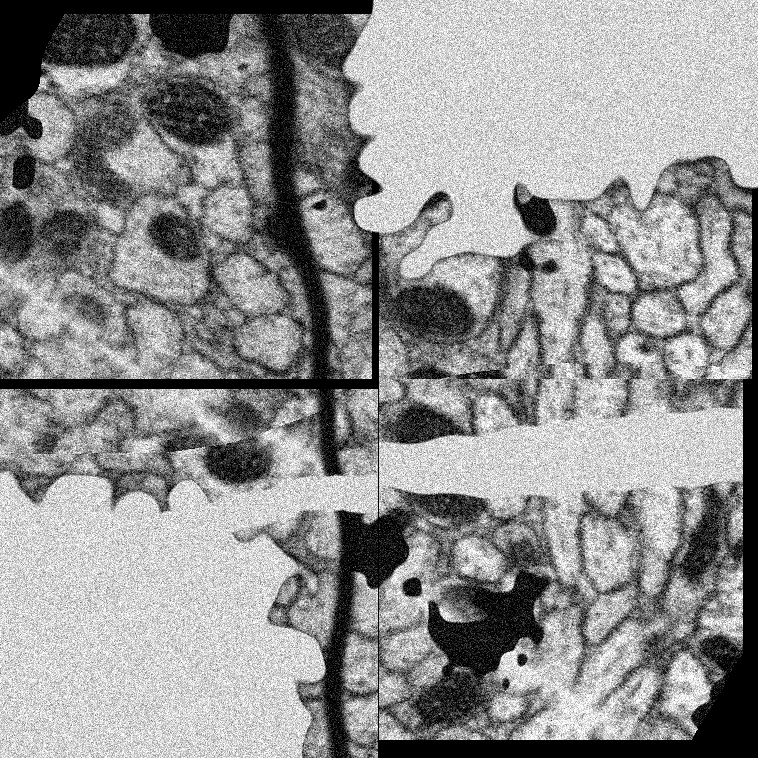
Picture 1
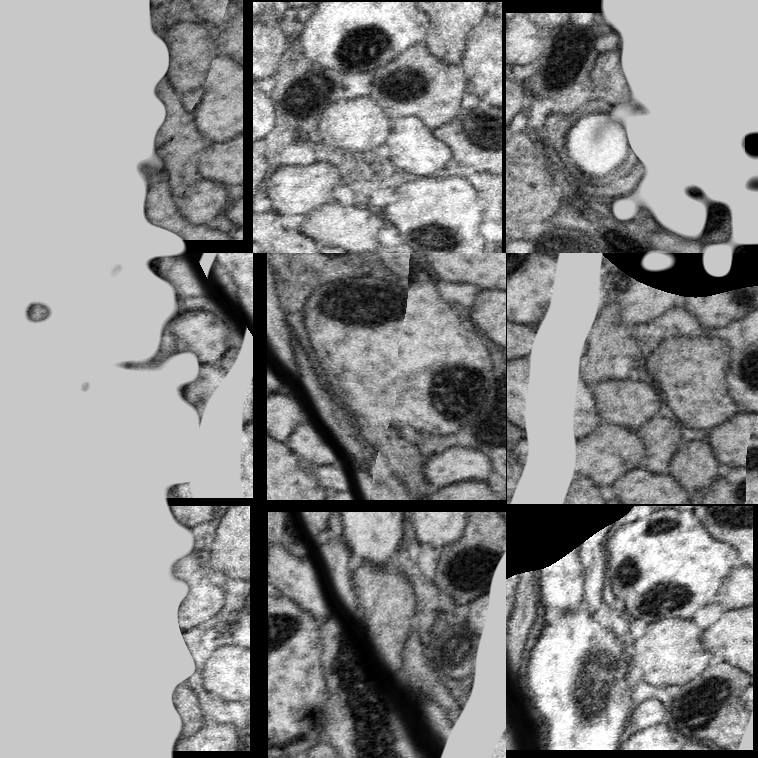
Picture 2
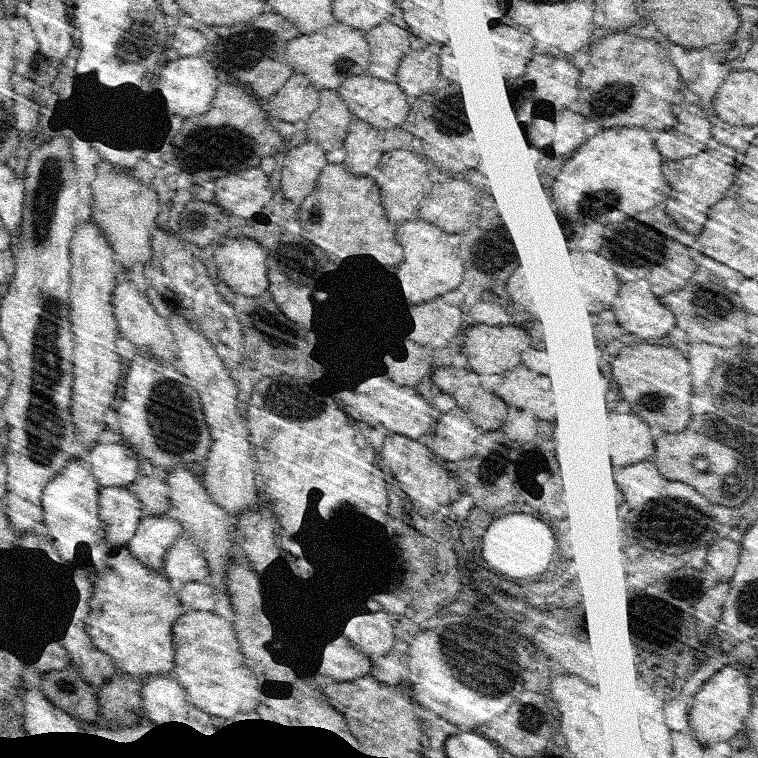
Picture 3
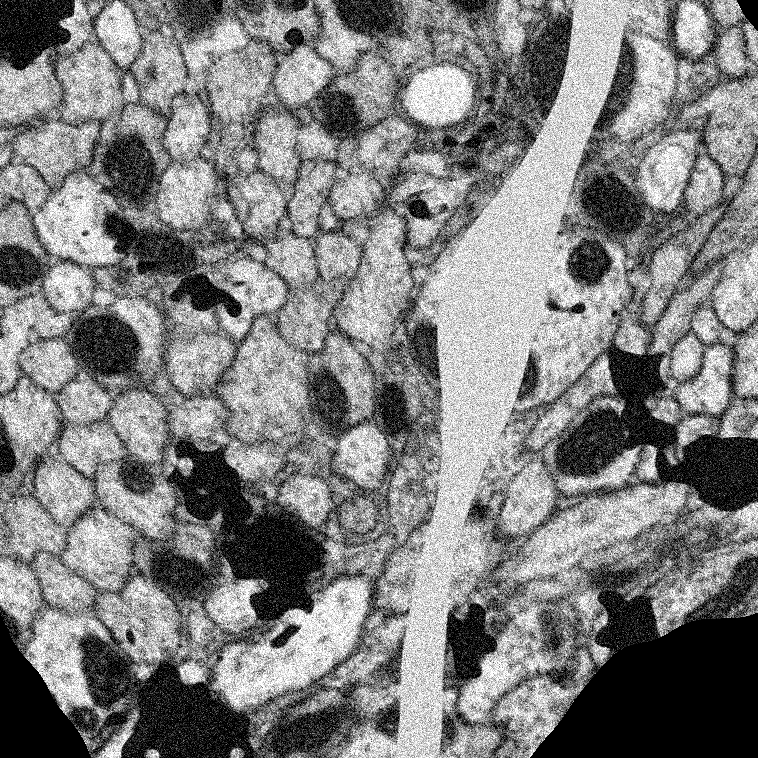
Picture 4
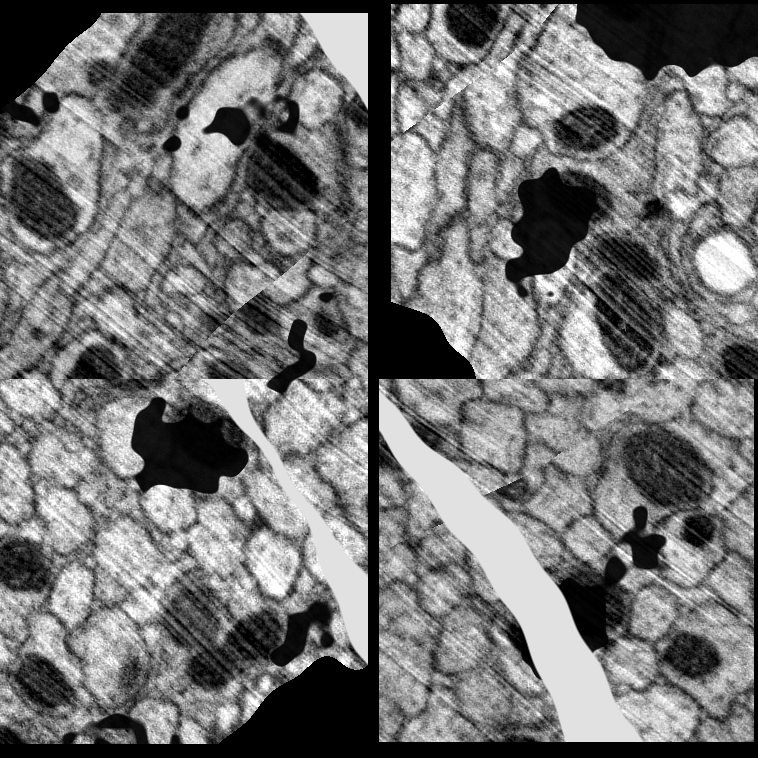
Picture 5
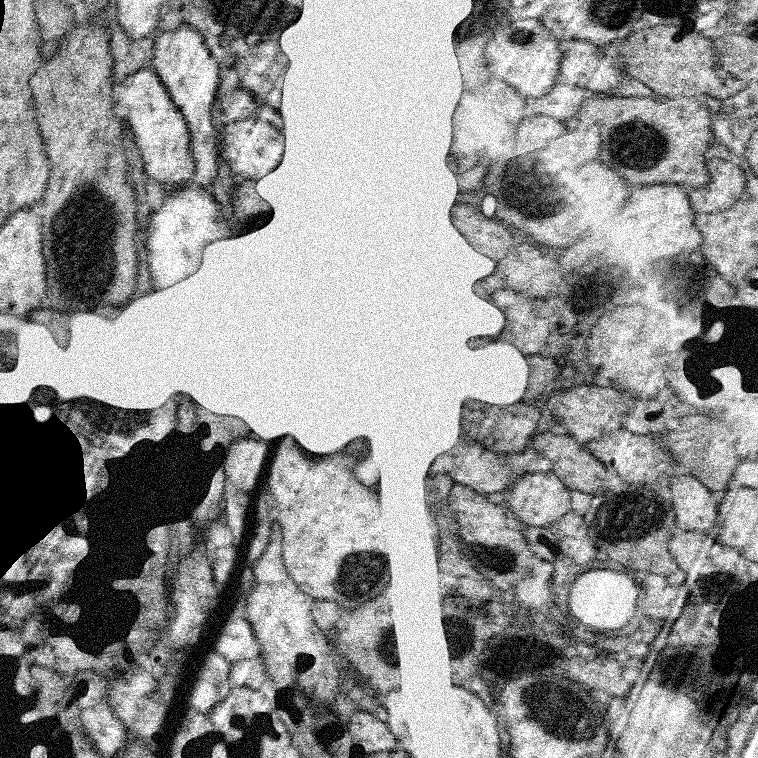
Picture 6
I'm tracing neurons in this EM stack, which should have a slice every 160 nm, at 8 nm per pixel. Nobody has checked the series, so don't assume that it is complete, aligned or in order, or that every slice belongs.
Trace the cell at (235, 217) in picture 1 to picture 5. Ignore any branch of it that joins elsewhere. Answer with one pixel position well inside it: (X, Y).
(73, 593)

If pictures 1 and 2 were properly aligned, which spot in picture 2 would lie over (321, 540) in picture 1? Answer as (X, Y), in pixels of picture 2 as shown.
(265, 36)

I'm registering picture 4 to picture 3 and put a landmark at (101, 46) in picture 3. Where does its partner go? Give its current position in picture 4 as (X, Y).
(253, 688)

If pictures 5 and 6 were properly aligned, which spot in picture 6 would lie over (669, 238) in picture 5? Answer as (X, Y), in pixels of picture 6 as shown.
(547, 614)

